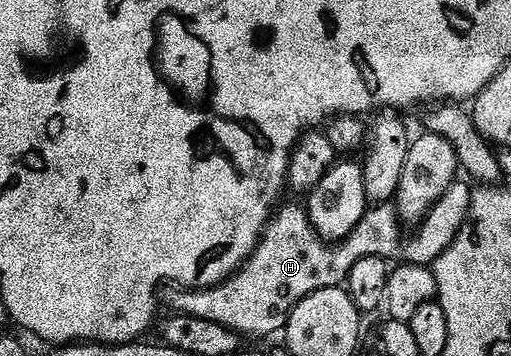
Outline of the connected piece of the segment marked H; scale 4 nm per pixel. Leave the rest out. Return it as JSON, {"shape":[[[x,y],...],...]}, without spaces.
{"shape":[[[454,182],[447,190],[447,194],[443,194],[443,198],[439,198],[436,206],[425,215],[425,220],[416,225],[414,232],[417,233],[410,240],[405,240],[404,234],[401,233],[403,221],[397,215],[397,209],[392,203],[370,207],[366,211],[365,217],[359,222],[359,226],[355,226],[355,230],[349,237],[330,244],[322,240],[321,235],[313,229],[309,221],[309,213],[302,205],[300,208],[297,204],[282,203],[270,216],[264,232],[261,233],[261,241],[257,243],[255,251],[249,255],[249,259],[222,284],[215,284],[212,288],[206,288],[196,293],[196,315],[202,316],[207,322],[215,322],[219,326],[223,326],[242,338],[273,336],[276,332],[278,335],[288,324],[289,315],[293,313],[295,306],[299,306],[299,302],[303,302],[303,298],[324,288],[342,287],[349,279],[351,266],[355,266],[355,262],[359,262],[359,258],[383,258],[390,262],[431,266],[448,250],[451,242],[457,237],[459,230],[469,217],[469,203],[474,189],[468,183],[465,183],[466,185],[461,183]]]}

